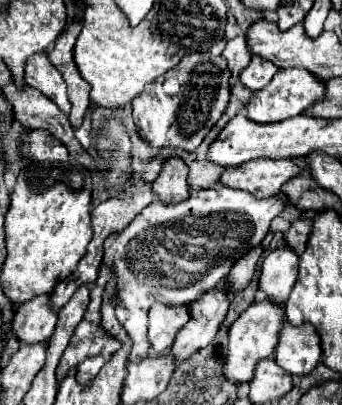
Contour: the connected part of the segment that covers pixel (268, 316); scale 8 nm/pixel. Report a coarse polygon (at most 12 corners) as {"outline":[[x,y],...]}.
{"outline":[[254,302],[230,326],[226,378],[250,382],[272,358],[284,304]]}

